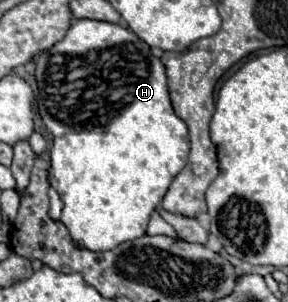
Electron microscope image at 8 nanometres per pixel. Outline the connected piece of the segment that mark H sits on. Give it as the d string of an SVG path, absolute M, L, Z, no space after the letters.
M75 20L61 42L57 42L49 52L43 52L43 54L37 56L35 78L37 78L37 84L39 84L39 114L41 114L47 130L53 134L49 184L59 192L59 196L61 196L61 200L65 204L60 220L67 226L73 242L77 246L87 248L87 250L103 252L103 250L115 248L117 244L121 244L125 240L141 238L145 234L145 230L147 230L147 222L149 222L151 212L163 200L171 180L181 172L181 168L187 162L187 154L189 154L187 124L173 110L173 104L171 104L171 98L169 98L169 90L167 90L165 66L161 64L159 58L155 58L151 54L149 46L135 32L131 32L129 28L123 28L119 24L101 22L101 20Z

